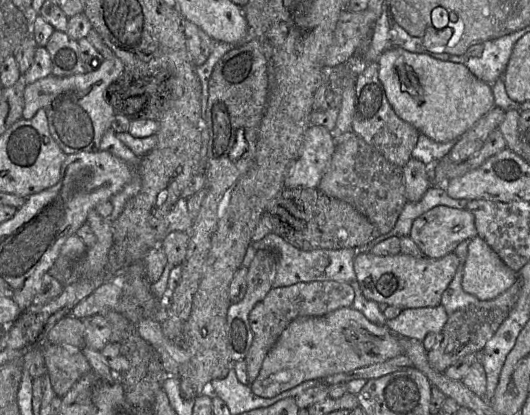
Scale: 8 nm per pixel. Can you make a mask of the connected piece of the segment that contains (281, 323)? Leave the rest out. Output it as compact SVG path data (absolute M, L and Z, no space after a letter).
M340 281L301 282L272 288L266 297L255 305L249 315L253 342L245 358L248 384L251 385L256 380L265 357L293 320L298 317L319 317L342 307L352 307L354 297L353 287L347 282Z

